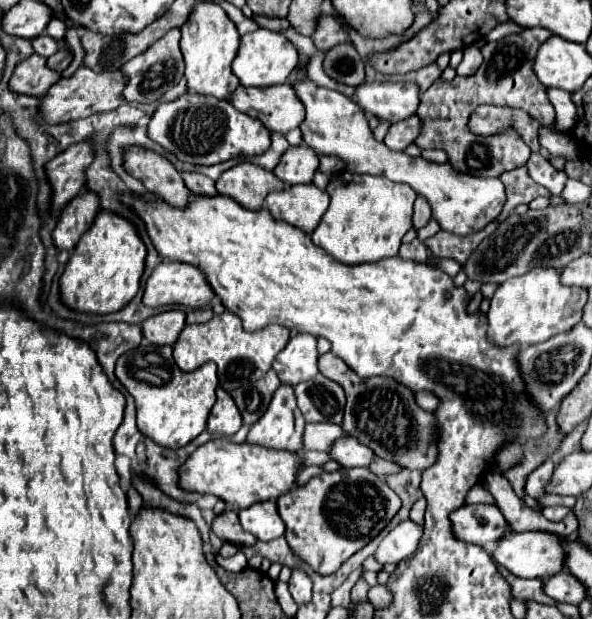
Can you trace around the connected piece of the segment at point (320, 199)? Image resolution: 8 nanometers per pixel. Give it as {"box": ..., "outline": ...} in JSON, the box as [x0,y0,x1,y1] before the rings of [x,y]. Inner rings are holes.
{"box":[265,184,329,234],"outline":[[[301,184],[271,192],[265,206],[277,220],[293,224],[295,228],[311,234],[329,206],[329,194],[319,190],[315,184]]]}

